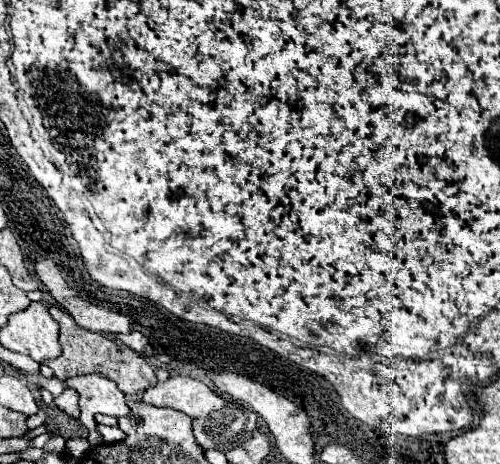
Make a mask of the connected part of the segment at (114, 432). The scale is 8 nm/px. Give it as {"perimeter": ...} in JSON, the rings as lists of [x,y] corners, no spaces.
{"perimeter":[[[97,424],[97,430],[102,435],[105,443],[114,443],[125,438],[125,433],[123,433],[117,426],[110,427]]]}

